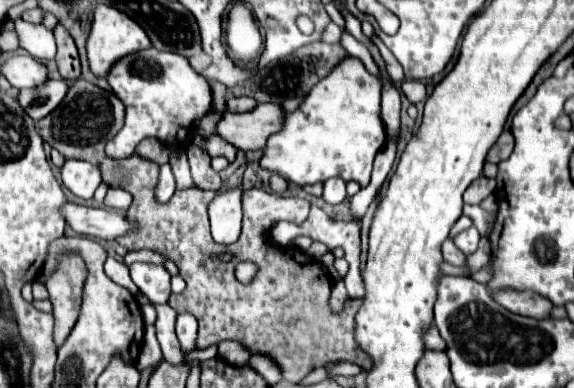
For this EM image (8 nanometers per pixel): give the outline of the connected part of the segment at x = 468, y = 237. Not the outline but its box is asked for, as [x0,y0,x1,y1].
[453,228,479,254]

